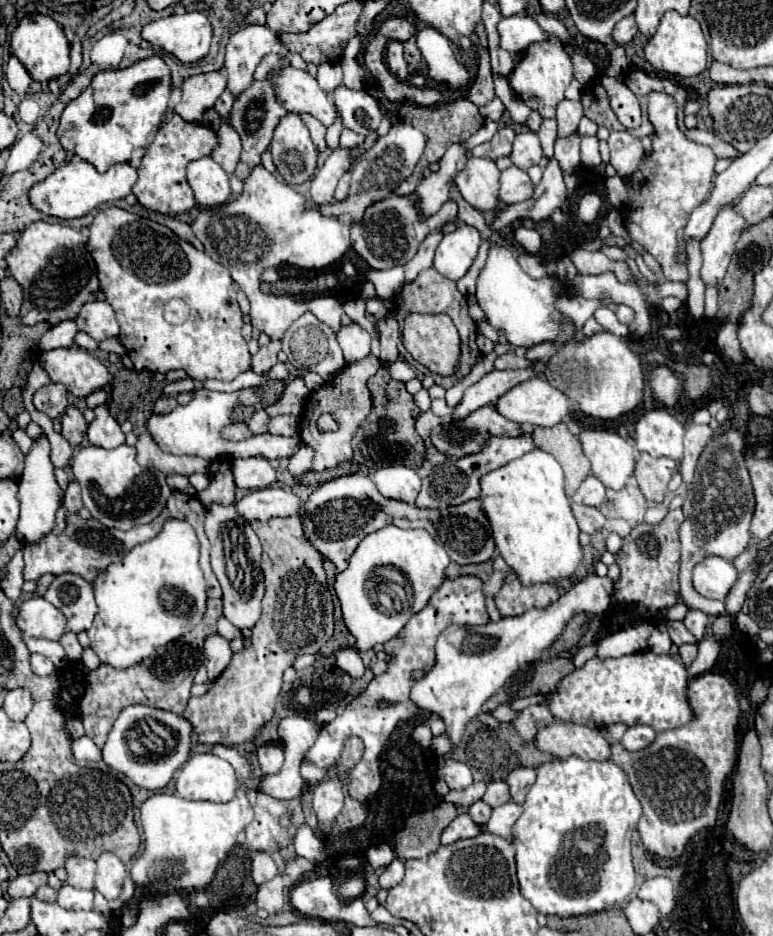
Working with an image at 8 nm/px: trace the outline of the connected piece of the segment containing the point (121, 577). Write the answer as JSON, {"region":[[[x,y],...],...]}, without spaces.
{"region":[[[170,519],[166,521],[162,533],[154,539],[136,545],[120,565],[110,565],[104,573],[100,573],[94,581],[94,593],[98,603],[98,613],[94,617],[92,627],[88,629],[88,637],[92,641],[94,653],[102,663],[112,665],[114,669],[132,667],[146,657],[150,657],[158,647],[182,637],[192,631],[206,613],[206,581],[202,569],[198,565],[200,543],[194,529],[186,521]]]}

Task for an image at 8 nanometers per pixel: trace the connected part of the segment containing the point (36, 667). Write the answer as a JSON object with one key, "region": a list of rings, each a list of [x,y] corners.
{"region":[[[30,653],[30,667],[40,677],[42,675],[50,675],[54,671],[54,663],[48,657],[40,655],[40,653]]]}

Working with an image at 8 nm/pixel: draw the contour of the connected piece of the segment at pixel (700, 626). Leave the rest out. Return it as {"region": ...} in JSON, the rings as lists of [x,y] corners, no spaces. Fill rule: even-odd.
{"region":[[[690,609],[688,615],[686,615],[686,619],[684,619],[686,629],[696,637],[696,641],[702,641],[706,623],[708,623],[708,617],[702,611],[698,611],[698,609]]]}

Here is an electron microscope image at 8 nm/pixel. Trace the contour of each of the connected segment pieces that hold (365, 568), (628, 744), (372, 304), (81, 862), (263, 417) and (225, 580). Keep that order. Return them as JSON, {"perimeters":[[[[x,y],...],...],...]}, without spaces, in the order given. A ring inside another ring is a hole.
{"perimeters":[[[[388,525],[370,533],[354,551],[348,569],[338,573],[334,581],[344,623],[356,637],[354,649],[364,653],[376,643],[386,643],[396,637],[408,623],[408,617],[424,609],[432,593],[442,585],[448,563],[448,553],[424,529]]],[[[632,725],[632,727],[628,727],[628,731],[622,737],[622,745],[628,751],[640,751],[640,749],[646,749],[654,741],[654,737],[656,737],[656,733],[652,727]]],[[[370,299],[370,301],[366,303],[366,313],[368,313],[368,315],[372,315],[374,319],[380,319],[380,317],[384,317],[384,315],[388,313],[388,309],[386,309],[380,301]]],[[[70,857],[66,861],[66,871],[68,871],[68,885],[76,885],[78,889],[94,889],[94,873],[96,873],[96,863],[92,859],[84,857]]],[[[264,409],[256,411],[248,423],[248,429],[256,435],[256,433],[266,433],[268,431],[268,415]]],[[[210,505],[206,513],[206,535],[210,539],[212,569],[222,585],[224,617],[238,629],[250,629],[260,619],[260,601],[264,597],[264,577],[260,571],[262,547],[254,529],[244,521],[234,505]]]]}

